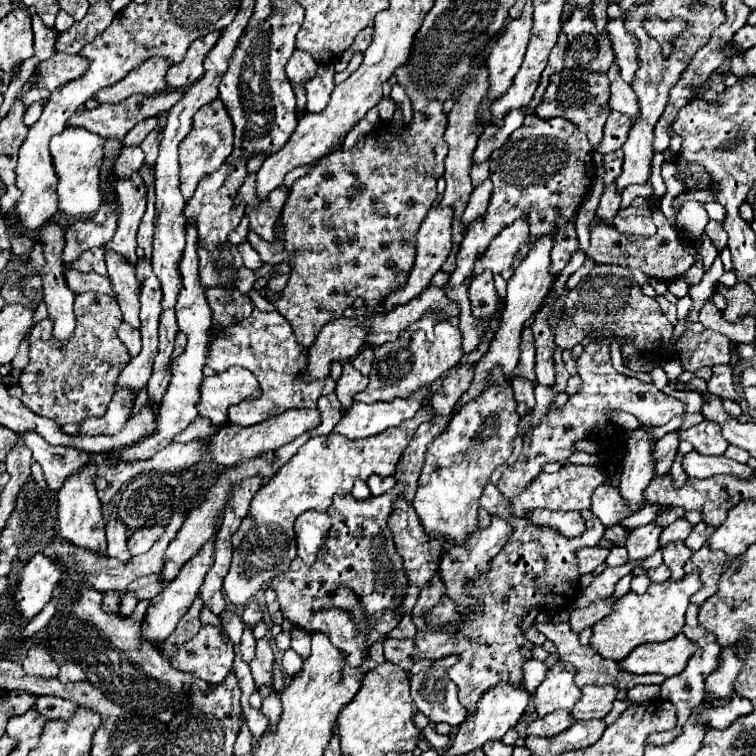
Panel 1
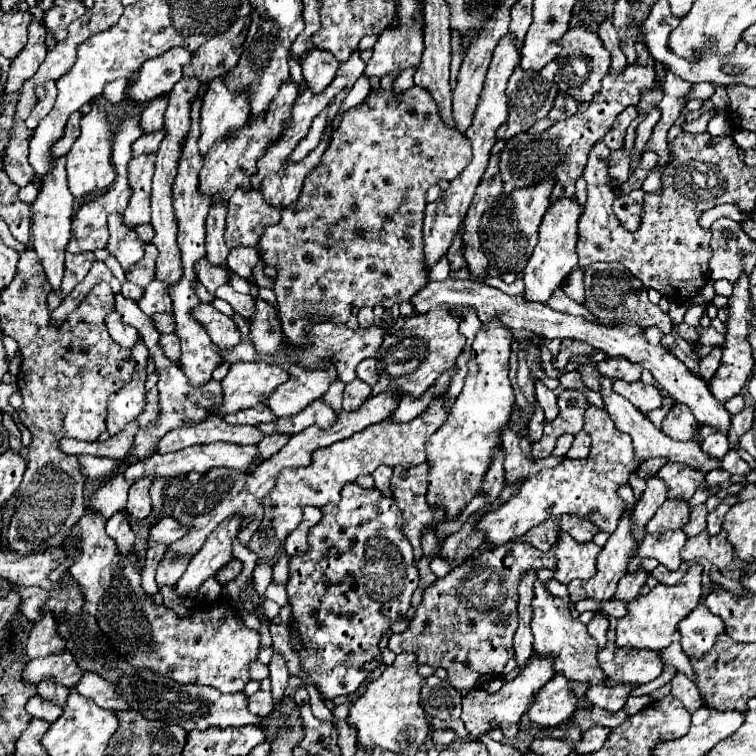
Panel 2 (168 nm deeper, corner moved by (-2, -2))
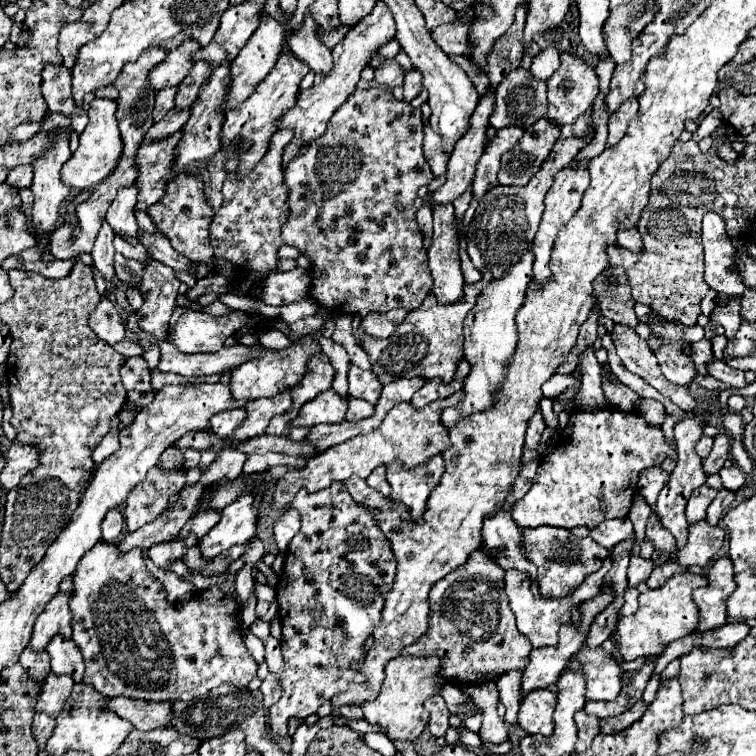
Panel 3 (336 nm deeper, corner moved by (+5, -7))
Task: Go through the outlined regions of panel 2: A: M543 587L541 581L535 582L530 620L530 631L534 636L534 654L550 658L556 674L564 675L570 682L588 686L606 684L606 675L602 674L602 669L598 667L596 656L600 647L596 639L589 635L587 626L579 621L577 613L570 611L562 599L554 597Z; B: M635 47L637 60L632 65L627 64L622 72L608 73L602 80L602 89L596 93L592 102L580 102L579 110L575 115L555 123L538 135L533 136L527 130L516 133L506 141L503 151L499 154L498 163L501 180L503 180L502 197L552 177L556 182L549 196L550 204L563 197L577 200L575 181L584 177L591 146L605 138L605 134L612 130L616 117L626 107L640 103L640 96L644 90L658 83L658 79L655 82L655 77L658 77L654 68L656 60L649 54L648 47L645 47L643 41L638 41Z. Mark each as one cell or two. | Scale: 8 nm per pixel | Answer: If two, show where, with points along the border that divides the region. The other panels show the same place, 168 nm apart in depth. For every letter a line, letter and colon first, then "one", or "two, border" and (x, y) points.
A: one
B: one

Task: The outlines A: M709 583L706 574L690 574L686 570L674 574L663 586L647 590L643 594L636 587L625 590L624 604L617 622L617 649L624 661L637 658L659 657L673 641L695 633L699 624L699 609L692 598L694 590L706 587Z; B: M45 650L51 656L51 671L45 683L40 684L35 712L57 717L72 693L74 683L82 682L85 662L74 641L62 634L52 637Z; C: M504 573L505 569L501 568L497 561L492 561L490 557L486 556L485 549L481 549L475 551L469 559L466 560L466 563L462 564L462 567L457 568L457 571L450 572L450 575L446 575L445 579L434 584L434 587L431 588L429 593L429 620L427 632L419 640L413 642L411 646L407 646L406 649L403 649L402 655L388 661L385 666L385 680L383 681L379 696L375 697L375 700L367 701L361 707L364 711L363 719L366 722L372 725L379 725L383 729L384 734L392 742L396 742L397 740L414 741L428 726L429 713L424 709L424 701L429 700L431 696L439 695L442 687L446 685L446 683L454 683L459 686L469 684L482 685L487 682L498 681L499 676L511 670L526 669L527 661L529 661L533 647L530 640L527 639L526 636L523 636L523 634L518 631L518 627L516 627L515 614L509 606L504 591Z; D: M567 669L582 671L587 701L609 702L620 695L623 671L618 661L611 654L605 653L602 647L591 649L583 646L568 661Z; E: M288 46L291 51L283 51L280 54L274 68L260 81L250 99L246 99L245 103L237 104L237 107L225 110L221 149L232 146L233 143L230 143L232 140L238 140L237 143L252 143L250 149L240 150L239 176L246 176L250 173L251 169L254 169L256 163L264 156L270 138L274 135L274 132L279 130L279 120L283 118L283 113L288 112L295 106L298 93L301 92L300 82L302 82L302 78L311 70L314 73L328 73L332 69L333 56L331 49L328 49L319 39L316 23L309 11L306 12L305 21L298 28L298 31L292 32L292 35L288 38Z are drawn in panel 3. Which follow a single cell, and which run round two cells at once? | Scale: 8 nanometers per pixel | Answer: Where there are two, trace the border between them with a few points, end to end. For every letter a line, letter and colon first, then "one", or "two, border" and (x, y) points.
A: two, border (641, 593), (638, 596), (637, 610), (620, 616)
B: two, border (51, 671), (56, 674), (67, 674), (75, 682)
C: two, border (402, 654), (436, 655), (441, 663), (440, 674), (449, 682)
D: one
E: two, border (291, 51), (301, 59), (311, 69)

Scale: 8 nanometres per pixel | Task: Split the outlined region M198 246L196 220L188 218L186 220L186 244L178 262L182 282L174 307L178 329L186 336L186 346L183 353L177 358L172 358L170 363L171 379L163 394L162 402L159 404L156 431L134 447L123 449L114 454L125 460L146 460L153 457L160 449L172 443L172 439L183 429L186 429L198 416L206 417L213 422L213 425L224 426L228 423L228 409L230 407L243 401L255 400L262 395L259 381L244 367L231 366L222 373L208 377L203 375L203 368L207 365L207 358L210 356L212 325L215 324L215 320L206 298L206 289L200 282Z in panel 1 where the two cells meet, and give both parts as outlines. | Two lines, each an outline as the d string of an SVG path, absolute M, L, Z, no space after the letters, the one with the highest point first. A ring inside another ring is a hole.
M188 218L186 220L186 244L178 262L182 282L174 307L178 329L186 336L186 346L183 353L178 355L177 358L172 358L170 363L171 379L166 392L163 394L162 402L159 404L156 431L134 447L123 449L114 454L125 460L146 460L153 457L160 449L172 443L172 439L199 416L197 404L201 397L200 387L204 380L203 368L207 365L207 358L210 356L212 325L215 324L215 320L206 298L206 289L200 282L198 246L196 220Z
M231 366L222 373L204 377L197 404L199 416L206 417L213 425L228 423L228 409L262 395L255 375L244 367Z

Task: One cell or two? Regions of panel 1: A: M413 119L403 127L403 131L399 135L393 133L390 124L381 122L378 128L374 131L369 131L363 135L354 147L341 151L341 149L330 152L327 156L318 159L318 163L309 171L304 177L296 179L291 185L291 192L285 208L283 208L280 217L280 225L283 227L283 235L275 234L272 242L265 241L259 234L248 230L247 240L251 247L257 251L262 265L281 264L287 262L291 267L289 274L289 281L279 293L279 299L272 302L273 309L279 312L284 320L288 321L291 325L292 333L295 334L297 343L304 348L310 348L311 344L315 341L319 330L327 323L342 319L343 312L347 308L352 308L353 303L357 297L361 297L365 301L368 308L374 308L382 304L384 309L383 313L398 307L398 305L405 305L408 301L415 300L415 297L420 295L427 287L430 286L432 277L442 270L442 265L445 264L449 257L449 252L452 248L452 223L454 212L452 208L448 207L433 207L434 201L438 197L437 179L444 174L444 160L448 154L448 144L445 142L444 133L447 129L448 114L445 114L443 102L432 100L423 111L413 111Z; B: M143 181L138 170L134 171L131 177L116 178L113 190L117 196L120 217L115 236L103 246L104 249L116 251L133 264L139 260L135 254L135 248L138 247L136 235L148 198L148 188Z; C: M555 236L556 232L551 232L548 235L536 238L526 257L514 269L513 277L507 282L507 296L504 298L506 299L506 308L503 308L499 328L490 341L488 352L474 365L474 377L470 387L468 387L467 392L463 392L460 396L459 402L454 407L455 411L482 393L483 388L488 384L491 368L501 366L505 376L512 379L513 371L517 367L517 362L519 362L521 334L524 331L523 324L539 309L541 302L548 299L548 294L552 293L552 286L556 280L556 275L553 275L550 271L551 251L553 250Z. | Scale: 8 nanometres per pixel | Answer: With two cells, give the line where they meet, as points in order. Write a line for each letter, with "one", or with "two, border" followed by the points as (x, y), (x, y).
A: two, border (432, 205), (417, 229), (415, 258), (405, 284), (397, 291), (391, 292), (382, 303)
B: one
C: one

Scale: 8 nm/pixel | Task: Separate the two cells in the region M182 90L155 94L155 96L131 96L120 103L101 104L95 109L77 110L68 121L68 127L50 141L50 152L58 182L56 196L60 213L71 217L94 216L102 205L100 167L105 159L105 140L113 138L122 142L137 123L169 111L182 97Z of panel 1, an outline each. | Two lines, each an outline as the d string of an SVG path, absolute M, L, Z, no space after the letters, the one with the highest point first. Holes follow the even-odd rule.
M182 90L169 91L155 94L155 96L131 96L120 103L101 104L95 109L81 109L77 110L71 118L69 118L68 126L77 126L88 129L96 135L101 135L104 138L113 138L122 142L129 130L133 129L137 123L151 117L156 117L160 113L169 111L171 106L175 105L182 97Z
M68 126L50 141L50 152L58 182L56 196L60 213L71 217L94 216L102 205L100 167L105 159L106 138L83 127Z

